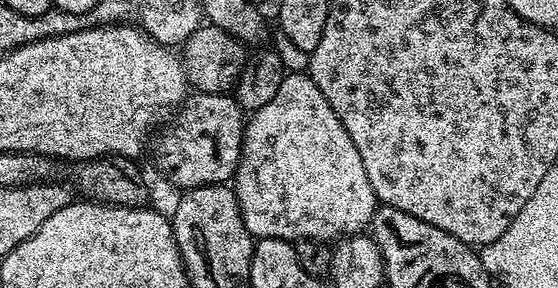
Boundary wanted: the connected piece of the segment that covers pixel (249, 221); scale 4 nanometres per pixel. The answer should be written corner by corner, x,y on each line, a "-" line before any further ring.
304,72
285,76
274,92
274,98
268,104
262,104
262,108
251,111
244,127
235,178
234,202
240,220
256,240
281,238
292,243
297,240
311,240
316,244
335,243
359,235
363,231
360,229
364,225
365,229
374,218
374,195
364,175
364,167
360,165
360,157
352,149
352,143
340,127
336,114
328,107
328,101
314,80

